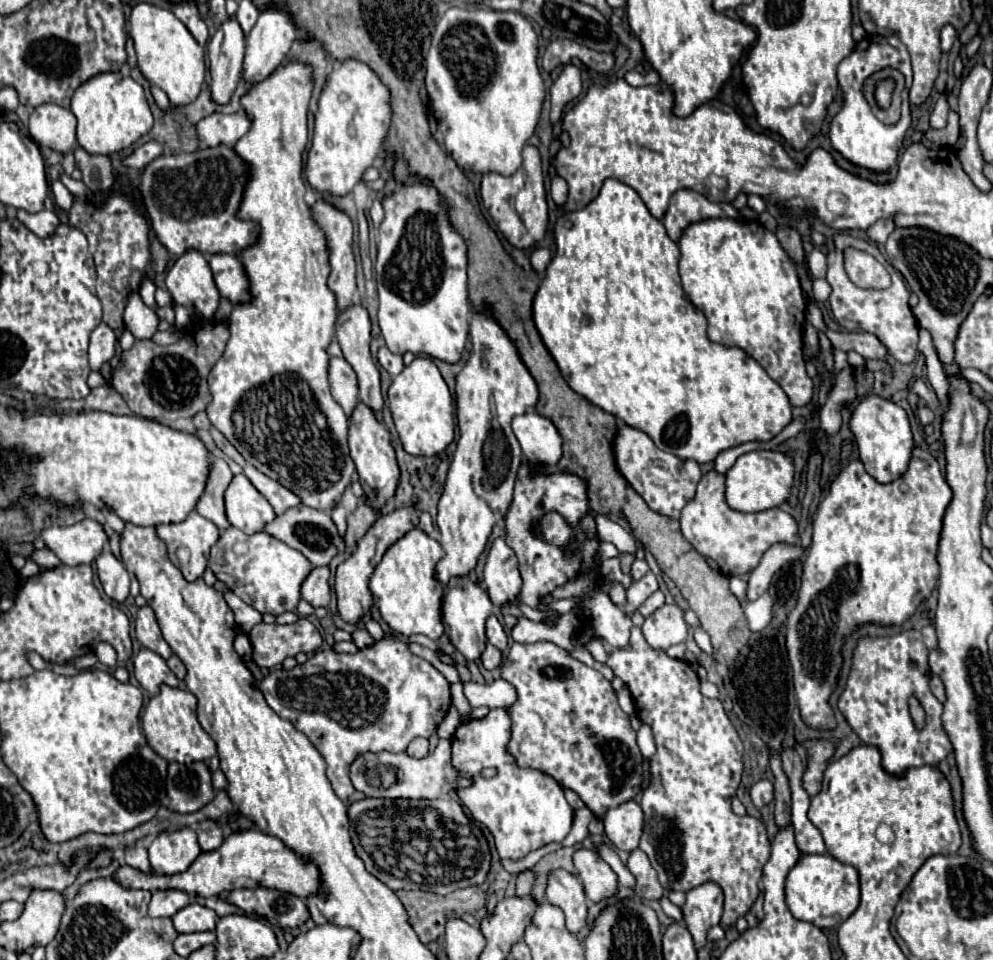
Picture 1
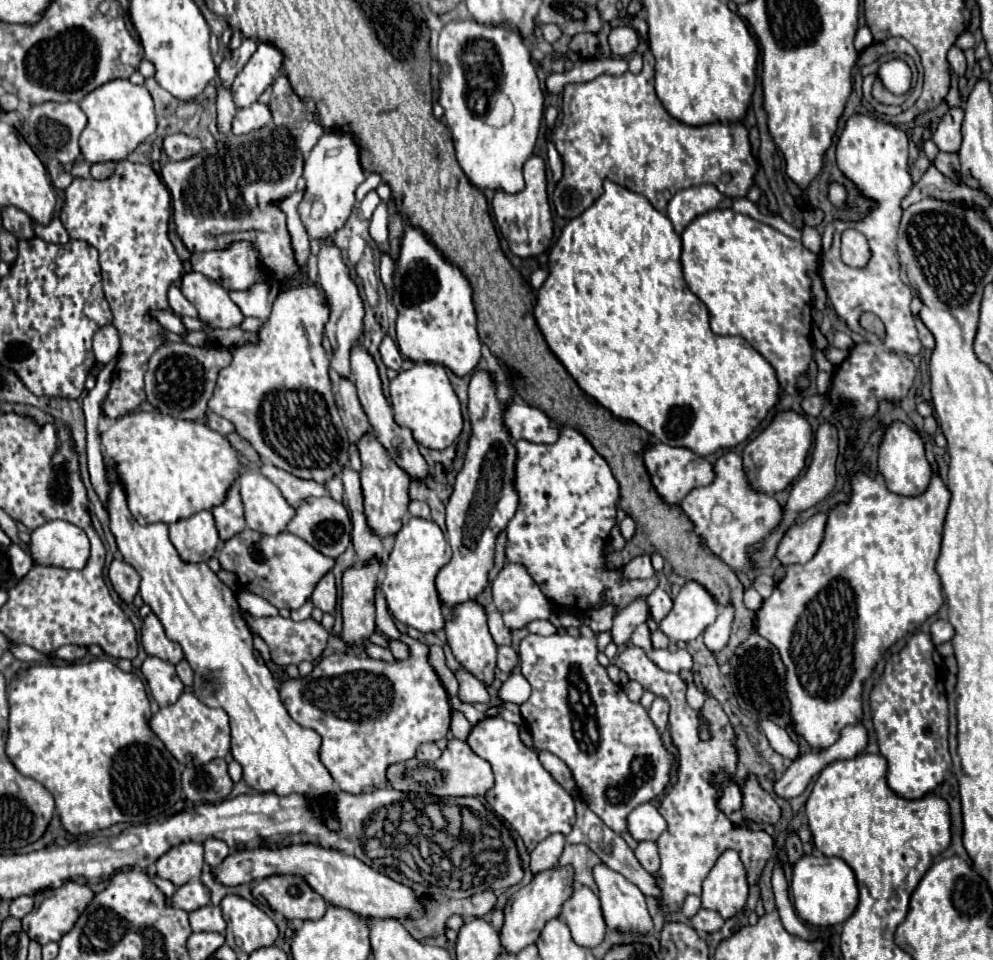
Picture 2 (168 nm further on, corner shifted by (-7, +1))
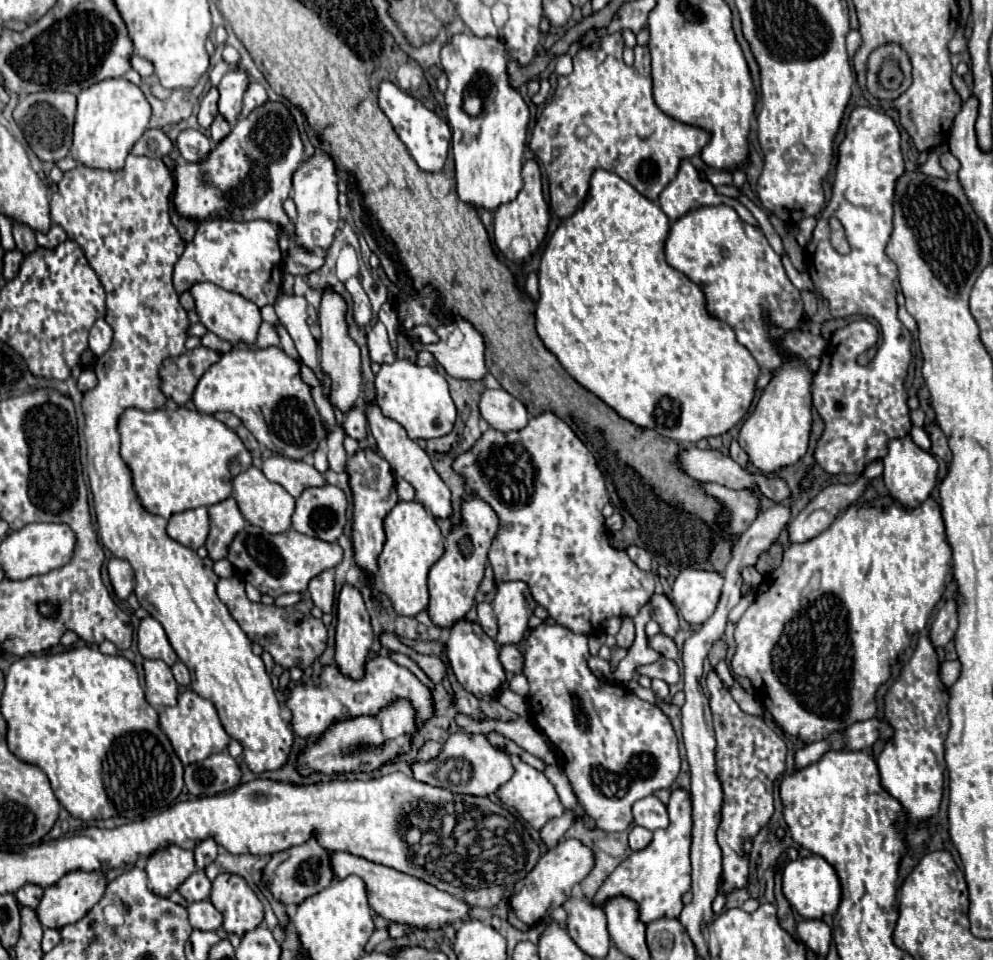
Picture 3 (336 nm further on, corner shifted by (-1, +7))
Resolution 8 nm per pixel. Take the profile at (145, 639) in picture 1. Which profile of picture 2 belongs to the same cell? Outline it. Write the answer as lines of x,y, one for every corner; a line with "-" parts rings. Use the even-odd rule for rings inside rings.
150,613
142,623
142,647
148,655
160,657
160,659
174,663
174,665
184,657
180,645
166,637
164,627
154,613

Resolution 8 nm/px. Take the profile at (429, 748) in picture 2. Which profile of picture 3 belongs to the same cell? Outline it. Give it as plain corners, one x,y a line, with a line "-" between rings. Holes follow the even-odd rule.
426,741
426,743
420,747
420,751
418,751
418,759
420,759
420,761
430,761
430,759
438,757
440,751
442,751
442,745
440,745
440,743
436,743
436,741

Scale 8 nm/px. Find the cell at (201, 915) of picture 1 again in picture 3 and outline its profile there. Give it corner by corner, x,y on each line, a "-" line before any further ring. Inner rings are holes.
208,899
190,903
188,905
188,919
190,919
190,925
200,931
216,931
222,925
220,911

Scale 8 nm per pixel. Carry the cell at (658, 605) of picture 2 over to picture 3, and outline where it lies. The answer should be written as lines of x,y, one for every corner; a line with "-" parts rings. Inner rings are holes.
654,595
652,603
652,619
660,625
660,633
666,637
674,637
680,629
678,613
666,595

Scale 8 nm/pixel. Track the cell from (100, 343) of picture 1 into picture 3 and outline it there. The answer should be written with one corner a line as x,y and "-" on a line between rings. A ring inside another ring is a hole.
98,319
90,329
90,339
88,341
90,341
90,349
92,349
94,355
106,353
106,349
112,343
112,327
104,319

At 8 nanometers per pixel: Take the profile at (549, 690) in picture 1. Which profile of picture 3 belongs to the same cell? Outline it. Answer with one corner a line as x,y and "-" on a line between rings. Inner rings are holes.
542,623
530,631
524,657
524,675
530,683
528,701
532,719
550,739
558,755
558,767
566,773
586,817
604,831
626,831
632,823
632,805
658,789
668,789
678,777
678,739
670,719
658,705
646,703
632,691
592,675
588,669
590,653
586,635
576,635
562,625

